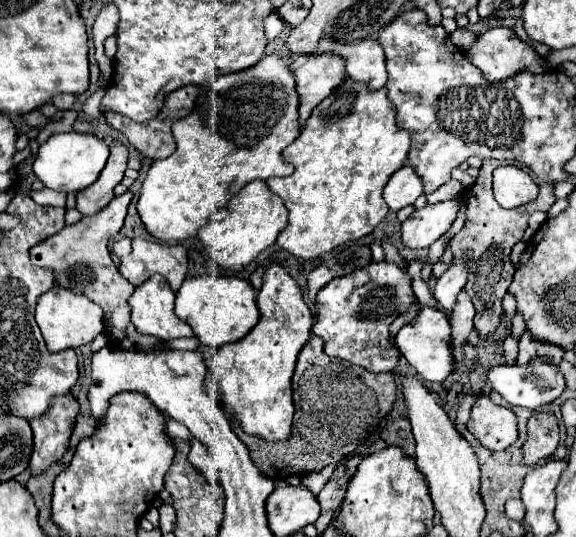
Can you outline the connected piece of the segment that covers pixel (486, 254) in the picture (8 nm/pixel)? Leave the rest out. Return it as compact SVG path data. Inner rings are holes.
M483 160L483 166L479 170L479 178L477 178L475 186L467 190L467 222L465 222L463 230L449 242L453 256L455 256L453 262L457 262L465 252L471 252L471 256L473 256L471 266L469 266L469 282L465 286L465 290L471 294L475 310L477 310L473 324L483 336L495 336L497 328L501 324L501 316L503 316L501 298L505 296L505 292L513 280L513 272L515 272L515 268L509 260L511 248L523 238L529 216L537 210L547 212L555 202L553 184L547 184L547 182L535 178L535 184L541 190L539 192L541 196L537 196L535 202L529 202L529 204L513 208L513 210L505 210L503 206L499 206L491 192L491 172L495 168L499 168L501 164L505 164L505 162Z

